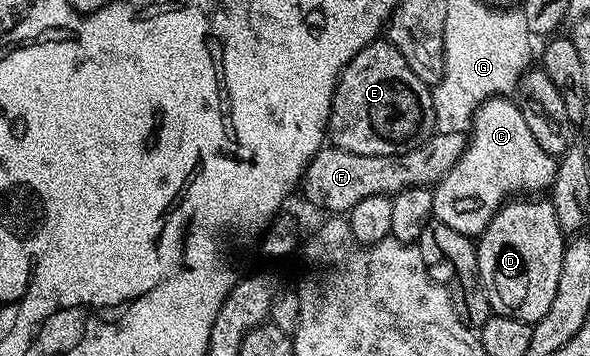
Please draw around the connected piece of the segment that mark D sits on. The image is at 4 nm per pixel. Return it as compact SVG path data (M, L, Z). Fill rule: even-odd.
M513 199L502 205L476 242L477 274L481 277L481 286L485 288L490 310L498 317L537 322L550 310L551 301L555 296L567 235L559 227L559 219L555 219L552 200L537 200L541 199Z

